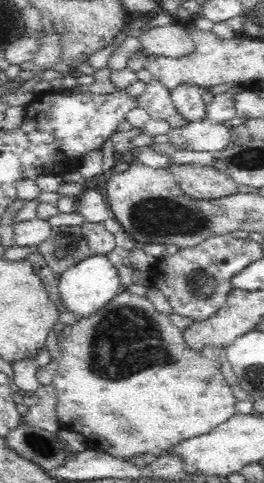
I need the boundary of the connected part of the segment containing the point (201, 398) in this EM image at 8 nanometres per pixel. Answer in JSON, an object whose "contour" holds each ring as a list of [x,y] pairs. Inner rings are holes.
{"contour":[[[123,288],[99,311],[79,318],[75,324],[72,324],[69,335],[60,335],[58,346],[60,347],[60,356],[52,378],[52,384],[55,386],[55,392],[57,392],[56,414],[58,422],[61,423],[62,428],[84,435],[93,449],[108,453],[121,461],[129,462],[130,458],[139,455],[139,453],[162,455],[173,445],[179,445],[181,441],[187,441],[192,437],[199,437],[213,431],[218,425],[225,423],[230,417],[238,413],[235,410],[235,403],[238,399],[234,397],[234,393],[226,383],[220,368],[208,357],[205,357],[202,352],[189,348],[184,343],[183,329],[173,324],[169,315],[157,311],[157,308],[145,295],[139,296]]]}

